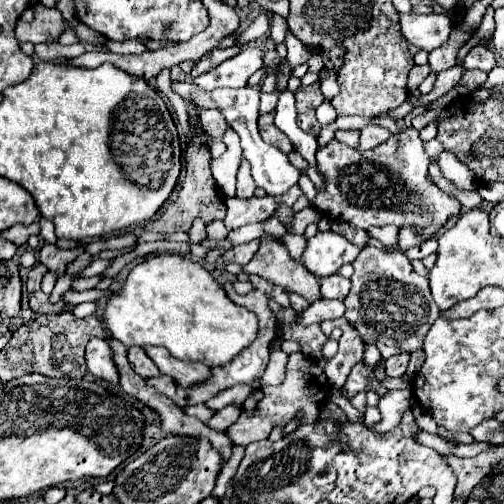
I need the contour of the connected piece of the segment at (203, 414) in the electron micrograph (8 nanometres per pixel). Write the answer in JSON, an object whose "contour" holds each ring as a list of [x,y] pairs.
{"contour":[[[186,406],[186,408],[182,408],[186,414],[190,414],[190,416],[196,416],[198,420],[202,420],[202,422],[206,422],[214,412],[212,410],[208,410],[206,406]]]}

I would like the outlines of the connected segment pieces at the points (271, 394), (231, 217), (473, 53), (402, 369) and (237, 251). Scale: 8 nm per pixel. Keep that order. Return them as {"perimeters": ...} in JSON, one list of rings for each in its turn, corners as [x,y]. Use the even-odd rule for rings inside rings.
{"perimeters":[[[[292,352],[288,356],[284,382],[278,386],[262,386],[262,388],[254,390],[244,400],[240,418],[230,428],[226,428],[224,434],[234,444],[240,444],[240,446],[246,446],[256,440],[264,440],[264,438],[268,438],[268,434],[274,426],[282,426],[282,424],[290,422],[298,414],[298,410],[304,410],[302,422],[318,420],[318,404],[324,402],[326,398],[328,398],[328,380],[326,380],[324,372],[318,368],[316,362],[308,360],[302,352]]],[[[264,196],[264,198],[248,198],[248,200],[240,200],[240,198],[228,198],[226,200],[226,218],[224,224],[228,230],[236,230],[240,226],[246,224],[254,224],[254,222],[264,222],[274,214],[276,208],[276,200],[272,196]]],[[[474,46],[464,58],[464,70],[490,72],[494,66],[496,66],[496,58],[492,50],[488,50],[486,46]]],[[[402,352],[398,356],[392,356],[386,360],[386,374],[392,376],[392,378],[400,378],[406,374],[406,368],[408,368],[408,362],[410,362],[410,354],[408,352]]],[[[252,240],[252,242],[246,242],[246,244],[240,244],[240,246],[234,246],[230,250],[224,252],[224,262],[236,262],[240,266],[244,266],[252,254],[258,250],[258,240]]]]}

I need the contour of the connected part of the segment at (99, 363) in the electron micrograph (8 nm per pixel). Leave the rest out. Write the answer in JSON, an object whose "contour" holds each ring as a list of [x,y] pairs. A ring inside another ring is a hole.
{"contour":[[[90,340],[90,344],[86,346],[86,364],[96,378],[102,378],[114,386],[120,384],[118,366],[114,362],[114,352],[110,350],[108,340]]]}

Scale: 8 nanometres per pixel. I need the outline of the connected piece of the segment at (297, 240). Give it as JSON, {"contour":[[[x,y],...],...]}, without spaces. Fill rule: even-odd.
{"contour":[[[284,234],[282,242],[288,244],[290,256],[294,256],[294,260],[302,260],[302,254],[306,250],[306,238],[298,236],[298,234]]]}

